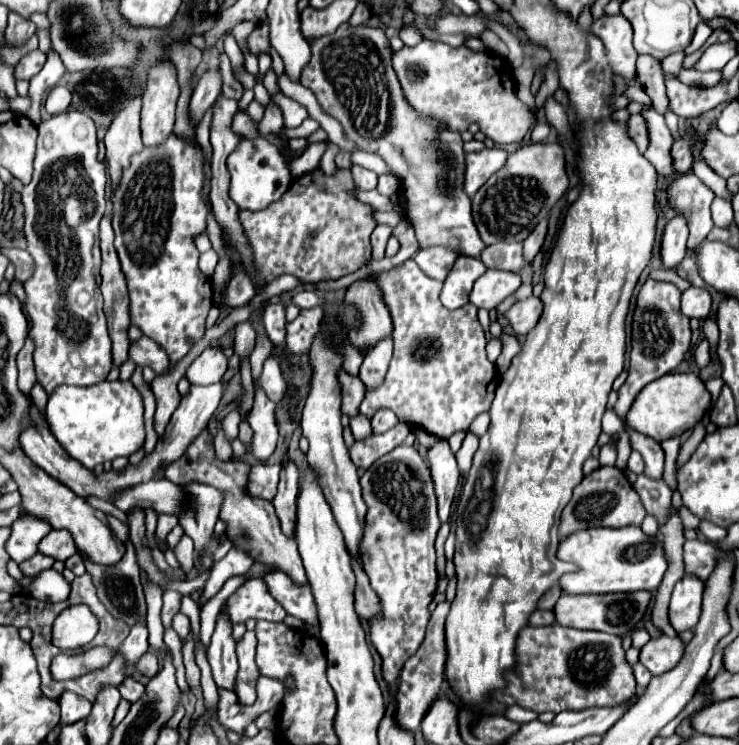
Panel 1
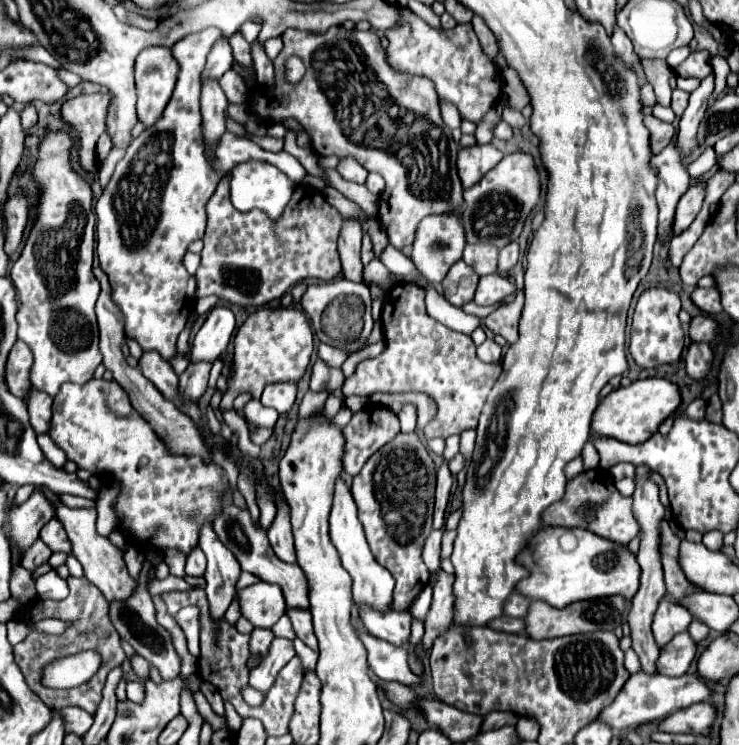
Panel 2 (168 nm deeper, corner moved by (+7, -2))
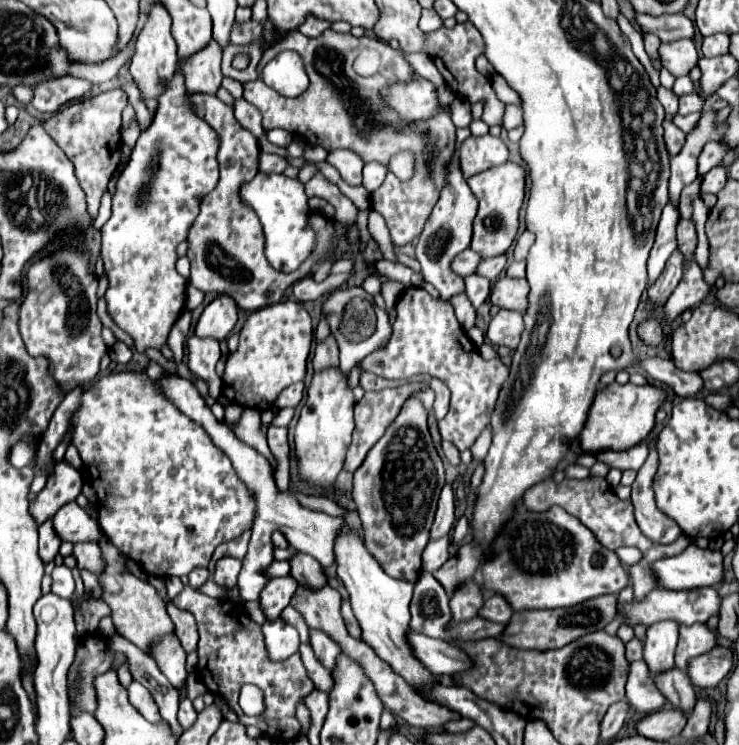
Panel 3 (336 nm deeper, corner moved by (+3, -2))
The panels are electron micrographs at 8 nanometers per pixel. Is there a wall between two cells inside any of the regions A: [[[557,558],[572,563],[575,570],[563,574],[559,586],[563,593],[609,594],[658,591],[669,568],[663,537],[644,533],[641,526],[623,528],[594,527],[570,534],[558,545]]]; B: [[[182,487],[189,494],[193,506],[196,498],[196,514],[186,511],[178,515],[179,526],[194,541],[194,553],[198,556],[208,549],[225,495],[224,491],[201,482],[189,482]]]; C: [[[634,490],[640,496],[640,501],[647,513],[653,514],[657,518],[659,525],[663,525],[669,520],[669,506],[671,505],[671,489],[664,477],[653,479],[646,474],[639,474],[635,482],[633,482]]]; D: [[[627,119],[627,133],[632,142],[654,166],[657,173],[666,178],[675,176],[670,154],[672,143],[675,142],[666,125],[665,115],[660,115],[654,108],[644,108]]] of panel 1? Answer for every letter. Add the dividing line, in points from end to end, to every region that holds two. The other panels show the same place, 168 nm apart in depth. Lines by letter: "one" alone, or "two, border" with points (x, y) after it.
A: one
B: one
C: one
D: two, border (639, 113), (645, 122), (648, 141), (643, 154)

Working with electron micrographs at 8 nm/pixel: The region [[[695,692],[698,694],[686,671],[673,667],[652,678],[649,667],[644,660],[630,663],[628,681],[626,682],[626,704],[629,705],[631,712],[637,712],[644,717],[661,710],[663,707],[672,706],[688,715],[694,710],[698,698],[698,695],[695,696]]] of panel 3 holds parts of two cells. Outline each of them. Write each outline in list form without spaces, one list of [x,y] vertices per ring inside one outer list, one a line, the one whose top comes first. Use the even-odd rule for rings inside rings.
[[[644,660],[630,663],[626,682],[626,704],[631,712],[637,712],[643,717],[669,706],[667,698],[655,685]]]
[[[673,667],[653,677],[658,690],[665,695],[669,706],[682,710],[685,715],[692,713],[698,695],[686,671]]]

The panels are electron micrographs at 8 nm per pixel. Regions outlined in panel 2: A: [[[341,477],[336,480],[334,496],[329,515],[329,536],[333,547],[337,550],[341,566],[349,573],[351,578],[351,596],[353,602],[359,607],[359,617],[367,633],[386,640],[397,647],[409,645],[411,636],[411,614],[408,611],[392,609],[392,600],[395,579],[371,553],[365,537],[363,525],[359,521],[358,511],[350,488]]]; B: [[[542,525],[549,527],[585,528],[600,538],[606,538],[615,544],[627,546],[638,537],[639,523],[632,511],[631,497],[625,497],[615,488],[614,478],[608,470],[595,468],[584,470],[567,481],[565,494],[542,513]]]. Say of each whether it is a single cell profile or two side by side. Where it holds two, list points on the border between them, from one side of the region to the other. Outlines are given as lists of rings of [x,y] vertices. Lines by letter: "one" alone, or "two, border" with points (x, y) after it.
A: two, border (359, 608), (362, 605), (367, 605), (382, 612), (392, 609)
B: one

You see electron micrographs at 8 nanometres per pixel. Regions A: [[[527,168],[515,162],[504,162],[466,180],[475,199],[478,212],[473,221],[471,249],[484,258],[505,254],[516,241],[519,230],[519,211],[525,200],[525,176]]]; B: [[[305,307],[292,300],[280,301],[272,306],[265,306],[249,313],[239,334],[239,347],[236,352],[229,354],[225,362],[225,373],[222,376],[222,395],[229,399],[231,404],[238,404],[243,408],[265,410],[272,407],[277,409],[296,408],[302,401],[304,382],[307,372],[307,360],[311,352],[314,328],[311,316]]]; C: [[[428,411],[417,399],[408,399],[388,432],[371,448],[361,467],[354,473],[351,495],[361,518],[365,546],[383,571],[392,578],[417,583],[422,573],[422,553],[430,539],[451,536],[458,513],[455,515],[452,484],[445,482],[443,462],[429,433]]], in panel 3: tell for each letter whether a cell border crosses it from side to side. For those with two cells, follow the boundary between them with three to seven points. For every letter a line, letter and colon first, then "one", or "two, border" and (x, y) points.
A: one
B: two, border (302, 381), (291, 383), (281, 390), (272, 401), (272, 406)
C: two, border (446, 483), (439, 492), (436, 510), (429, 530), (430, 538)

